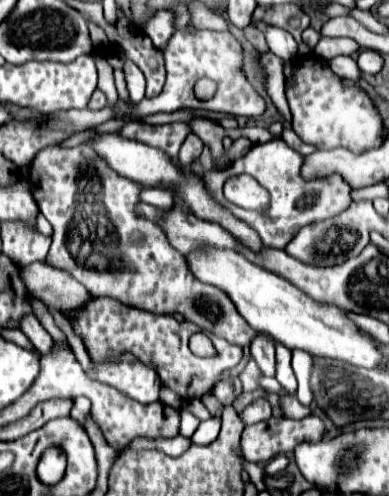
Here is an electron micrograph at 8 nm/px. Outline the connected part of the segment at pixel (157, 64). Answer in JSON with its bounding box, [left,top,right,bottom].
[118,34,164,98]

